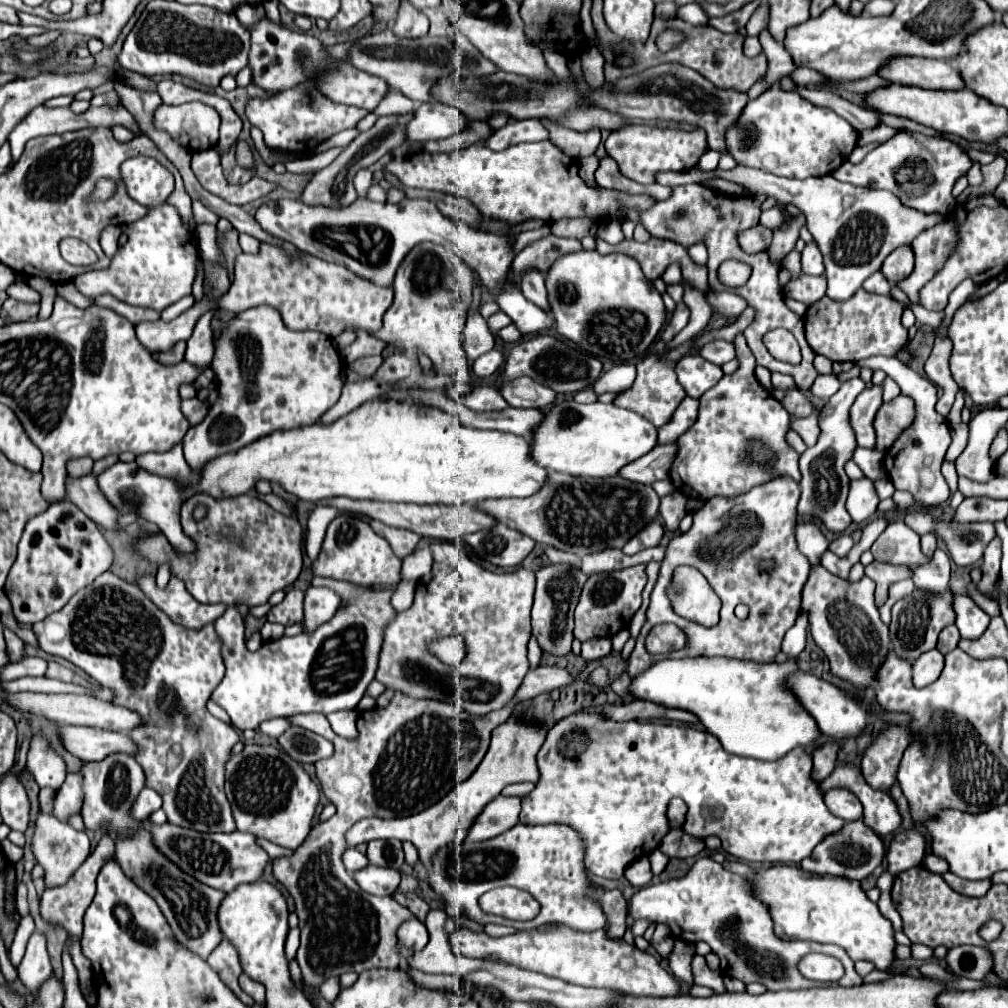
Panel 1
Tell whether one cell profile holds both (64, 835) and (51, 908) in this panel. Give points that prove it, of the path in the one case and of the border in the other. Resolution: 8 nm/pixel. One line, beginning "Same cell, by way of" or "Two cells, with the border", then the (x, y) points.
Two cells, with the border (46, 888), (66, 884), (72, 873), (91, 854)

